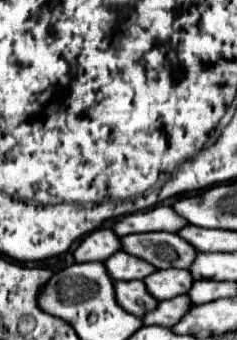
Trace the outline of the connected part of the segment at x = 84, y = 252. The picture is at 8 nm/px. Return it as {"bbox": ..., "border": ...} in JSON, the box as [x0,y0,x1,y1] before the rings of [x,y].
{"bbox":[74,228,120,262],"border":[[[98,228],[80,242],[74,258],[76,262],[104,262],[112,256],[112,252],[120,252],[120,236],[116,236],[114,230]]]}

